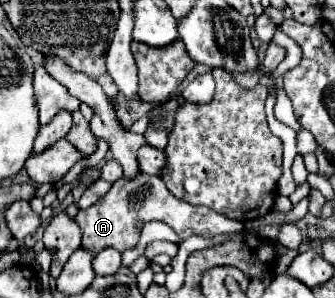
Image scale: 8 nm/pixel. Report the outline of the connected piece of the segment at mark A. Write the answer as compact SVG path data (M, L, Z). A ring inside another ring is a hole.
M139 174L135 178L127 178L127 176L119 178L111 186L111 190L103 196L103 200L99 200L87 210L79 210L75 220L83 232L83 248L91 254L97 254L105 248L115 248L121 252L127 248L133 248L141 236L141 228L137 226L139 222L143 224L151 220L165 222L177 232L181 240L189 238L191 234L215 236L215 234L225 234L225 232L241 232L245 228L245 224L239 220L227 220L227 216L221 216L211 208L191 206L175 198L163 184L161 176L147 176L147 174Z

